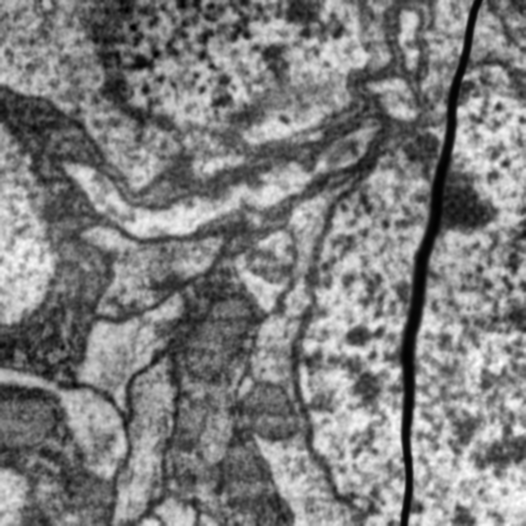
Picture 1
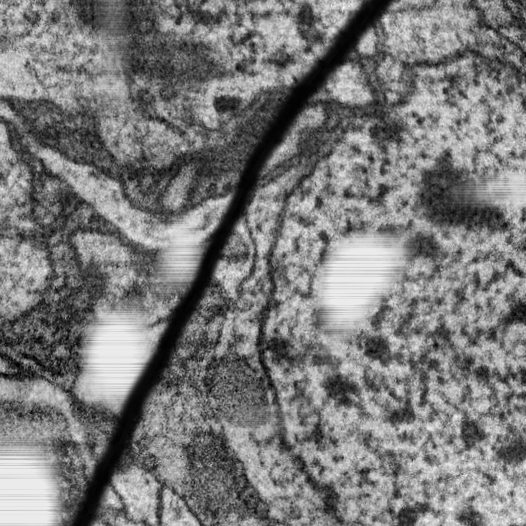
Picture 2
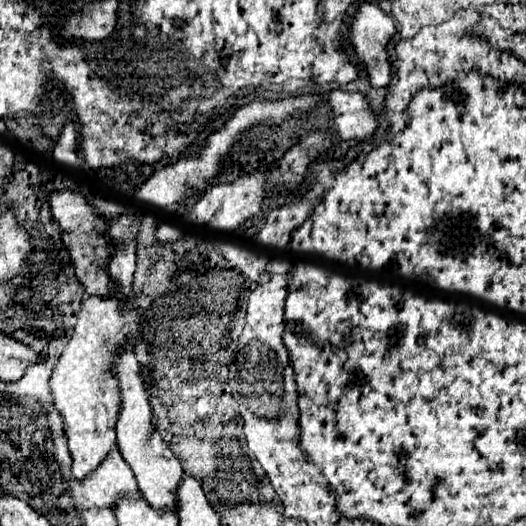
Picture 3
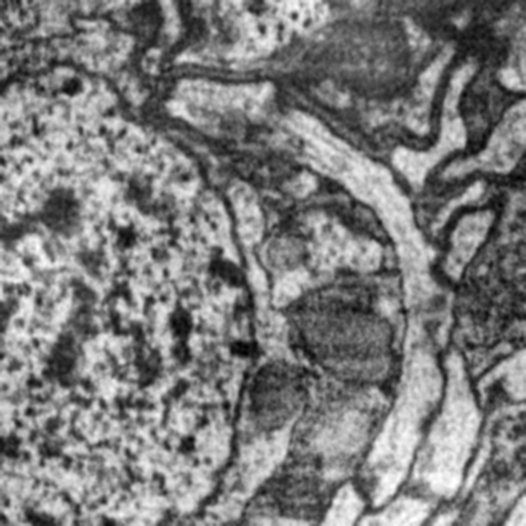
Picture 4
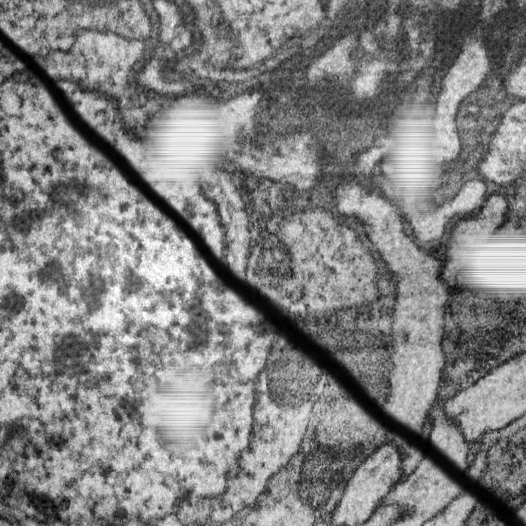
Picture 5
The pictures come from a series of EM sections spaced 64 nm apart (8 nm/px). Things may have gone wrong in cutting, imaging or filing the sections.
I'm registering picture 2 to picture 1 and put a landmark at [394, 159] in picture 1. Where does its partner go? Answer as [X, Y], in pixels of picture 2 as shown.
[358, 144]

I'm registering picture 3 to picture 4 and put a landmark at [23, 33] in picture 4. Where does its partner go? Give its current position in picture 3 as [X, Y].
[500, 39]

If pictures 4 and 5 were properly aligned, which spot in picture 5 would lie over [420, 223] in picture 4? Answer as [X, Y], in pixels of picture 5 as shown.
[409, 235]

